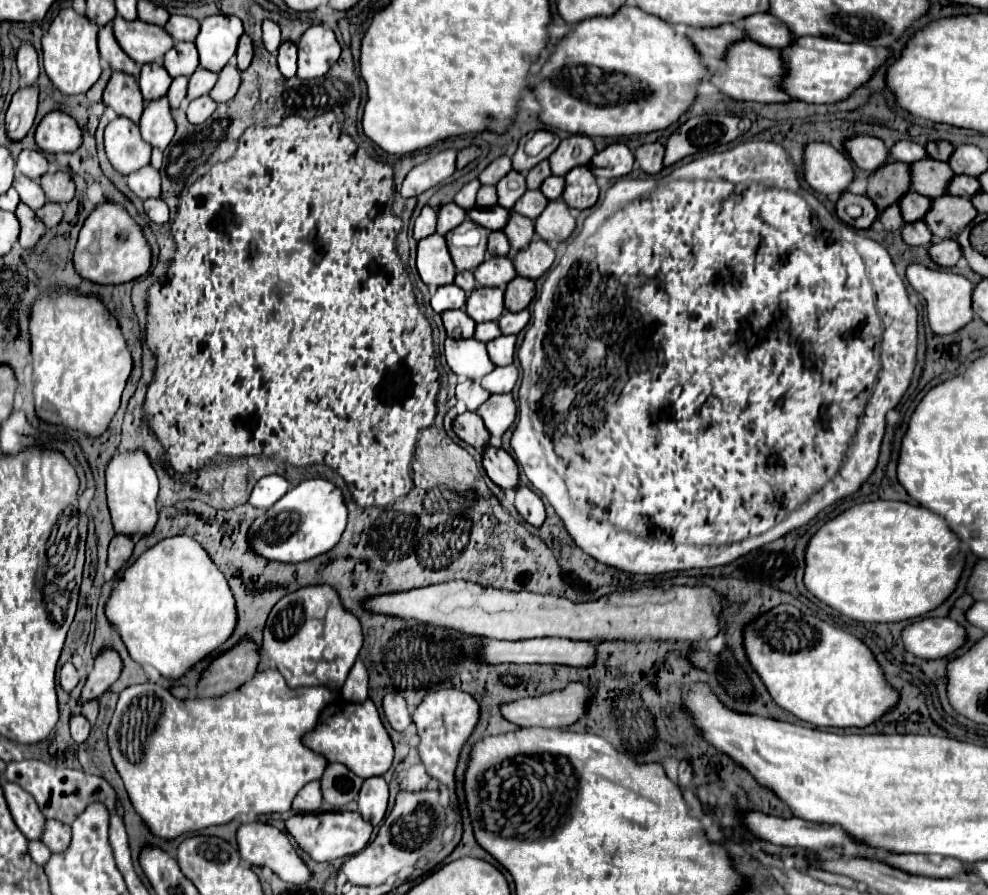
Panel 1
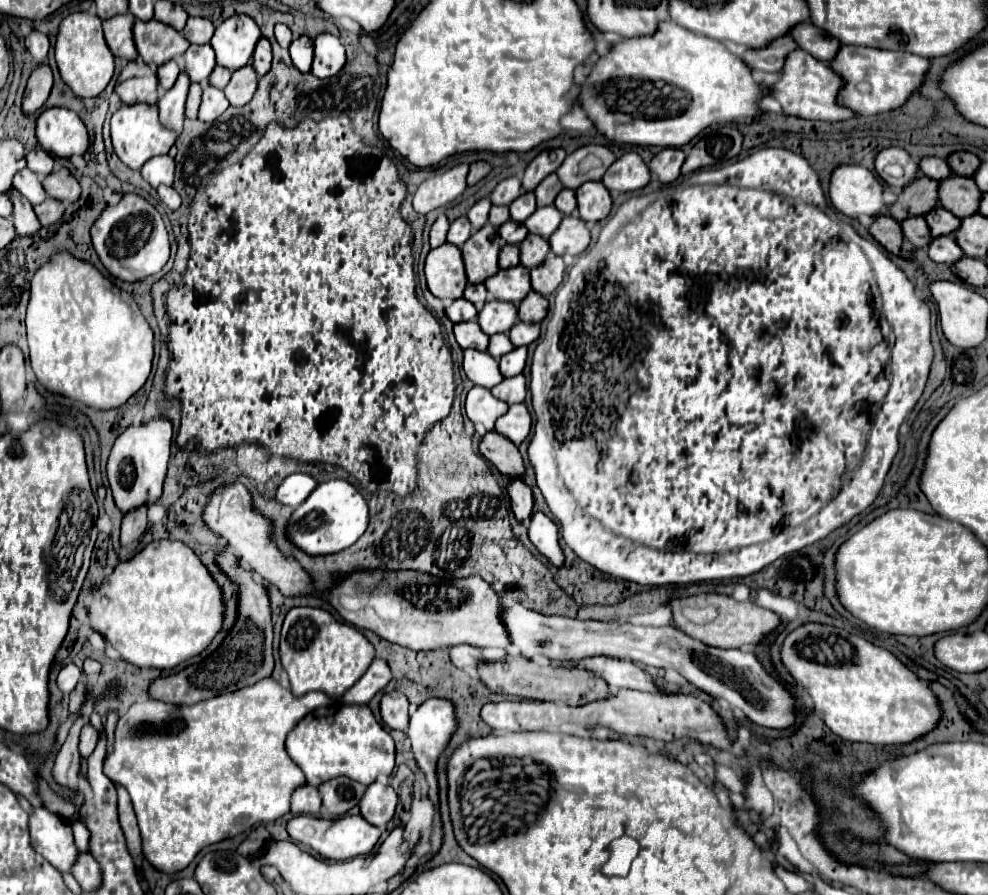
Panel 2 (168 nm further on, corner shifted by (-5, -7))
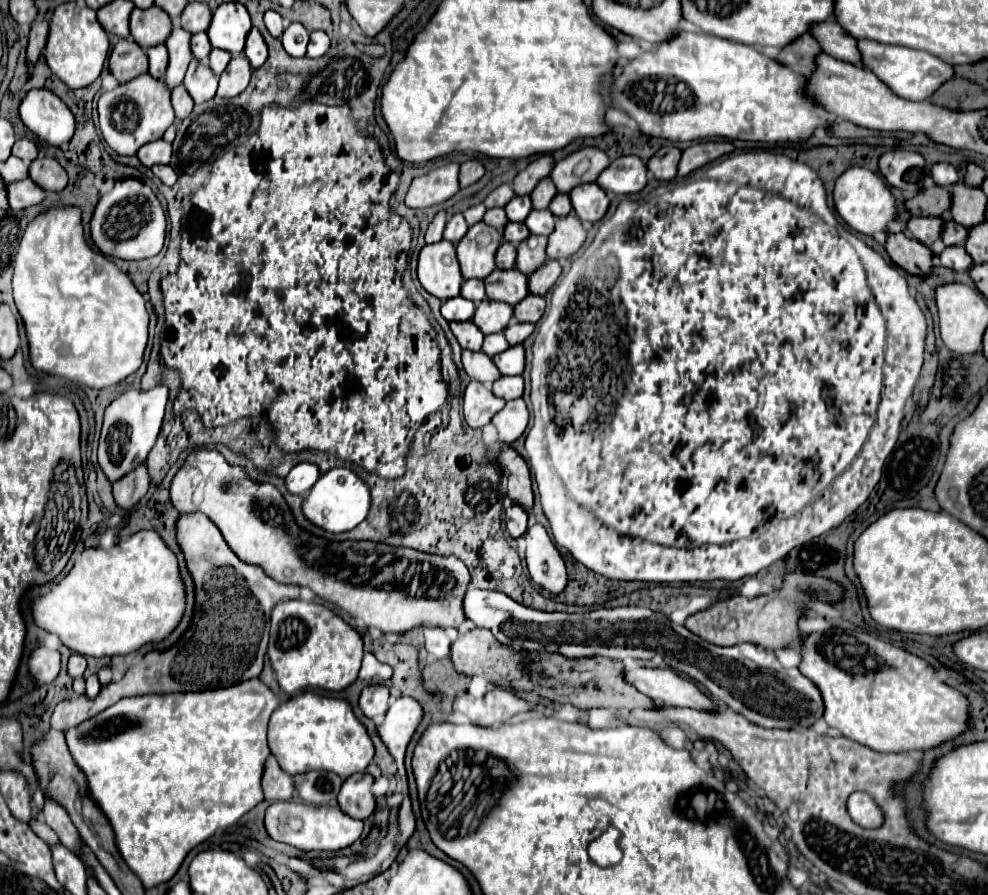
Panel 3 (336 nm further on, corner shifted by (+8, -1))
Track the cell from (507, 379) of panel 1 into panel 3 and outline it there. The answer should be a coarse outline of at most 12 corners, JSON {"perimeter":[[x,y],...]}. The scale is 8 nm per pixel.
{"perimeter":[[500,376],[492,392],[504,400],[520,398],[522,376]]}

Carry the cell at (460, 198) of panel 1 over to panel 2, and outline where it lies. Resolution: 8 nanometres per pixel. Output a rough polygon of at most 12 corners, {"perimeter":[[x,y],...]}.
{"perimeter":[[489,198],[469,210],[467,218],[475,230],[485,226],[491,210]]}

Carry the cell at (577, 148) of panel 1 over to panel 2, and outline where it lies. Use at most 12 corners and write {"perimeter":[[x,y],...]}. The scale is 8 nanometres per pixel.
{"perimeter":[[583,146],[565,158],[557,176],[577,190],[599,182],[615,160],[605,146]]}

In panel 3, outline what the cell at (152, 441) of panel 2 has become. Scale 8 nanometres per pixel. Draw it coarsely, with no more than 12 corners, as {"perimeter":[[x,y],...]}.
{"perimeter":[[168,388],[106,408],[98,464],[108,482],[146,462]]}

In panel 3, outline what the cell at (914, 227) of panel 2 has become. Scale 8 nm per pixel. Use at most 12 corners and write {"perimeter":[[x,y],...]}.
{"perimeter":[[910,218],[906,228],[924,246],[942,232],[942,218]]}

